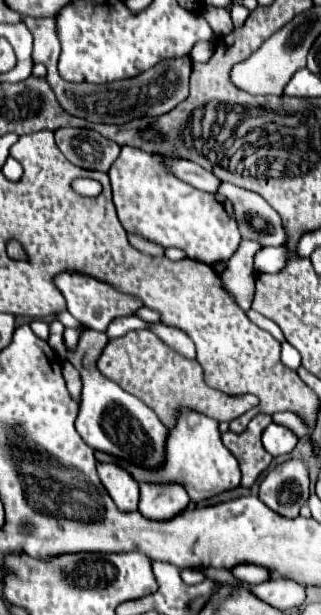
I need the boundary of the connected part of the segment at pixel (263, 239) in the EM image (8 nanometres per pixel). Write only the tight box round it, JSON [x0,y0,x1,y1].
[219,182,287,246]

